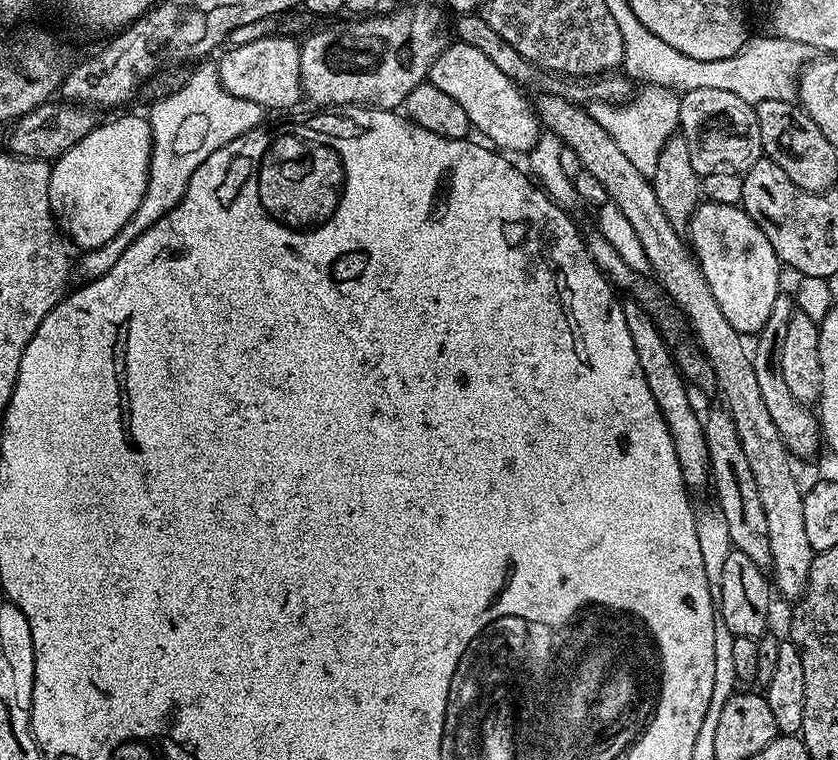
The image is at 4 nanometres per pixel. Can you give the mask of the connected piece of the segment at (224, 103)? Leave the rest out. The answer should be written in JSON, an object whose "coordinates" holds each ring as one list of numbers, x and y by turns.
{"coordinates":[[212,62,193,67,196,69,189,74,188,81,172,93,169,91,161,95,157,99,161,100,153,106,152,113,147,113,147,122,152,127,152,157,148,167,146,194,142,202,138,202,138,210,134,210,130,222,126,222,126,226,122,226,122,230,118,230,118,234,114,234,110,242,81,251,77,260,75,257,70,276,77,285,89,284,106,275,114,262,122,258,126,246,130,246,142,233,150,230,150,226,154,226,158,218,174,210,174,206,178,206,178,202,186,194,186,186,194,170,198,170,198,166,202,166,202,162,206,162,206,158,210,158,214,150,226,146,226,142,234,142,234,138,265,123,266,109,258,106,258,102,234,98,234,94,230,94,222,86,216,67]]}

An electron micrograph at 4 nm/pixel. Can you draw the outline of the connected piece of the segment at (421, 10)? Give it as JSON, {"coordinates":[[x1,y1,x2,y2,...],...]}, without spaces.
{"coordinates":[[412,4,409,8,400,8,397,12,388,12,385,16,381,14,372,14,367,18,348,18,345,24,336,24,340,22,332,22,329,28,320,28,313,36,308,36,302,40,300,44,300,86,305,97,308,96,314,103,320,104,316,106,367,106,369,108,386,108,396,110,403,105,406,94,410,94,410,90,414,90,414,86,425,83,428,78,428,70,434,58,438,58,438,54,442,54,442,50,446,50,450,43,450,20,446,15,445,9,440,8,436,4]]}

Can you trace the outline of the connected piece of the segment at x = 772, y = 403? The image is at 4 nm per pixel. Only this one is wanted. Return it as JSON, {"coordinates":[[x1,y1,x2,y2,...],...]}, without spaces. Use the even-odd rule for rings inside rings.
{"coordinates":[[782,294,774,302,774,310,770,318,766,318,766,326,755,337,751,349,754,362,754,375,758,377,758,387,762,390,762,398,766,402,766,410,770,410,770,418,774,418,774,426,778,426,778,434,782,434,782,442,786,442,788,451,793,457,812,456,822,448,822,433,817,413,807,404,800,404,790,389,786,387,786,378,782,378,782,342,786,339,786,326,790,326,790,318,794,311,794,300,791,295]]}

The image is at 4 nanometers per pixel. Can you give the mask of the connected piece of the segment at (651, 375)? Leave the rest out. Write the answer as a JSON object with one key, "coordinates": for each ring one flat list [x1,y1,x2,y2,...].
{"coordinates":[[628,298,623,301,626,314,626,327,630,330,630,338,634,338,634,350,638,350,638,362,642,362,642,370,646,374,646,382,654,394,654,402,658,402,660,413,664,416,666,426,674,438,674,450,678,454,678,466,682,466,682,478,689,489,708,488,710,473,708,470,708,451,704,437,704,421,701,413,696,413,692,400,688,397,689,389,680,374,677,361,668,353,662,329,643,304]]}

